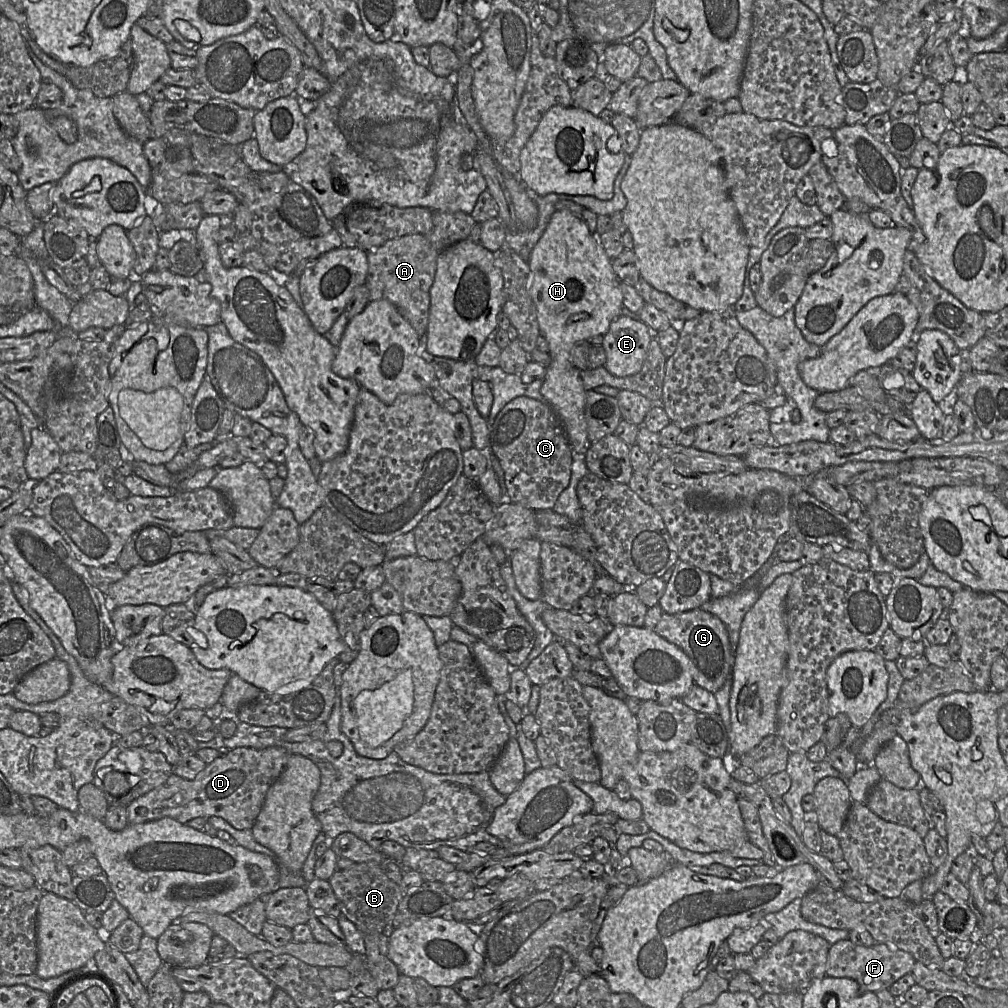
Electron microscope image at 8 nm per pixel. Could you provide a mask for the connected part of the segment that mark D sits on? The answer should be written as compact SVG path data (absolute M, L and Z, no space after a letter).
M277 746L264 749L237 747L217 757L193 780L172 773L165 783L128 805L128 824L140 824L164 817L185 824L197 817L217 816L235 829L251 829L268 789L281 775L291 755L286 749Z

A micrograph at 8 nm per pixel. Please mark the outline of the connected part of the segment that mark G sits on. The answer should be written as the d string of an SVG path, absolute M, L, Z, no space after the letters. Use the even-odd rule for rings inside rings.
M658 604L648 608L644 627L679 647L689 657L694 683L700 687L714 694L729 678L732 679L735 655L731 649L727 628L717 616L702 608L668 614Z

